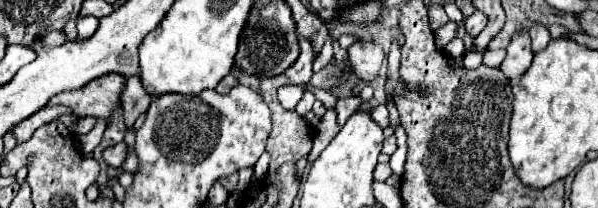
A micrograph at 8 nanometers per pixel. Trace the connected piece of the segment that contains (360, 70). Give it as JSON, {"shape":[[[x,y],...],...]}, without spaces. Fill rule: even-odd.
{"shape":[[[355,42],[349,46],[349,62],[357,76],[365,82],[369,82],[379,72],[383,58],[383,48],[373,42]]]}

